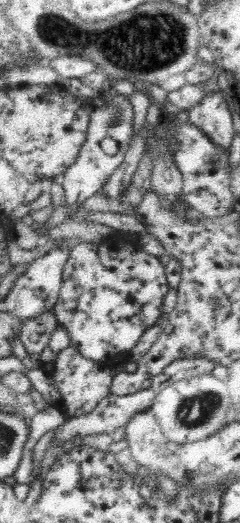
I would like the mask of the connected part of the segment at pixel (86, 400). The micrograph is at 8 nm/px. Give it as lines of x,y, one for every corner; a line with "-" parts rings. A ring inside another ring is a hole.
72,345
52,357
49,362
49,369
55,386
60,392
60,408
66,417
74,418
90,414
94,407
111,393
110,385
112,385
114,370
100,362
84,357

